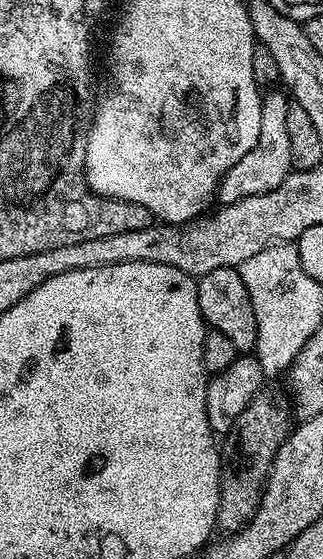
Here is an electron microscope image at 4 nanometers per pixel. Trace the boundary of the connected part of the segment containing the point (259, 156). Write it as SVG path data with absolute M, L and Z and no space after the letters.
M287 92L263 94L260 102L260 126L258 127L258 143L230 171L220 182L218 201L220 205L238 203L238 199L250 199L250 195L262 195L266 191L274 191L293 172L290 159L290 138L286 131L286 111L290 104Z

